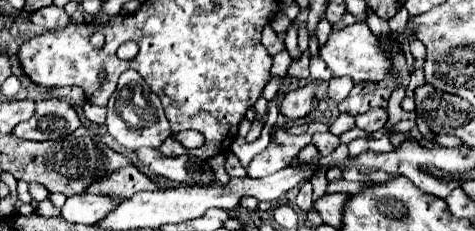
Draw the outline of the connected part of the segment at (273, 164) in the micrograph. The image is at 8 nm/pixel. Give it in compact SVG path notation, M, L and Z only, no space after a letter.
M311 122L309 130L307 130L305 134L301 134L301 136L291 136L291 134L287 134L283 128L279 128L279 130L275 132L275 140L277 140L279 144L273 144L273 142L271 142L261 154L257 154L257 156L251 160L251 164L249 164L249 168L247 168L249 176L251 176L251 178L263 178L263 176L267 176L267 174L279 172L281 168L285 168L287 164L293 162L295 154L297 154L305 144L311 142L311 136L313 136L315 132L327 132L327 130L329 130L329 126L323 124L323 122Z

